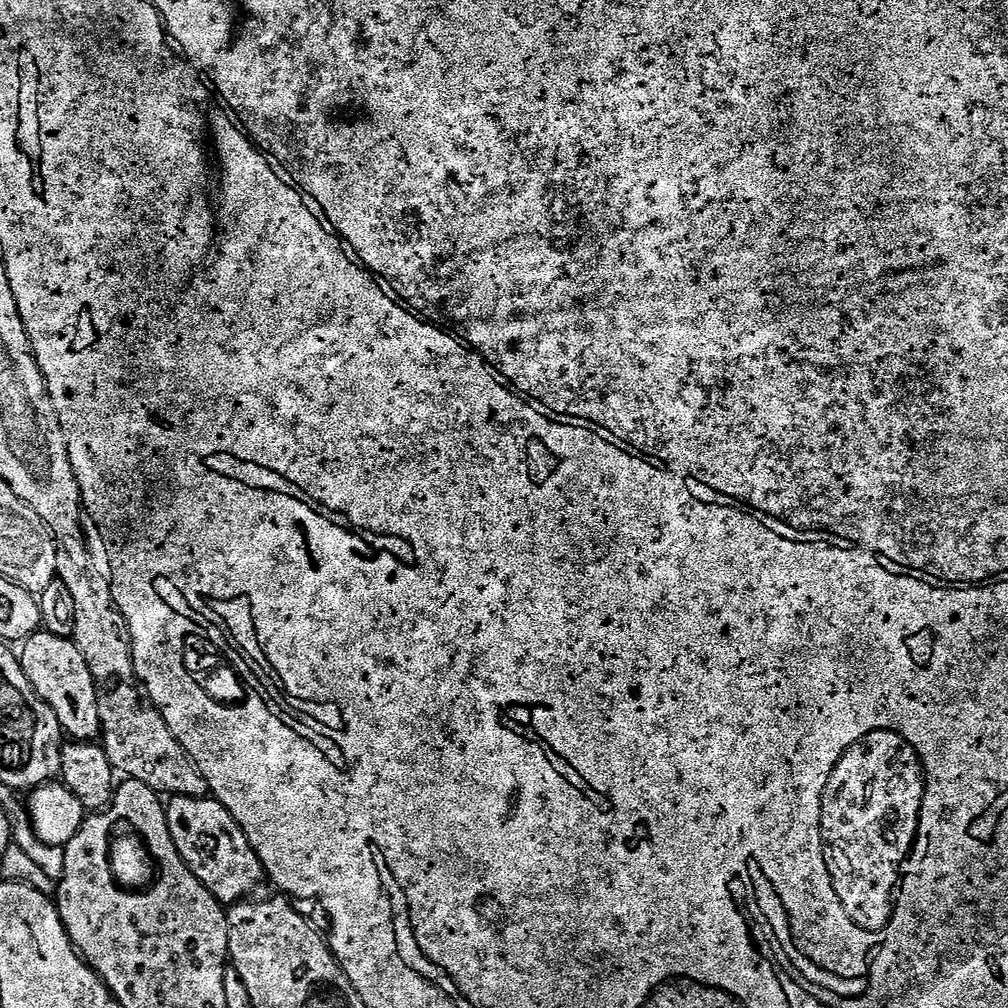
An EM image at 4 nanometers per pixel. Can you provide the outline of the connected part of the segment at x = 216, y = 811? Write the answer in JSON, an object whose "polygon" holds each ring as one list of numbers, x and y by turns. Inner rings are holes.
{"polygon":[[169,795,166,800,170,838,186,866,206,886,206,890,221,905,245,899,246,894,265,879,266,873,260,867,258,854,250,846,246,834,235,818,214,798,202,796]]}

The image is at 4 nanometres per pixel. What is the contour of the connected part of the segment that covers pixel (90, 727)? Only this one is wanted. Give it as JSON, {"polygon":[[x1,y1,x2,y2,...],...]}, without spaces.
{"polygon":[[41,630,25,639,18,656,20,668,26,674,33,690,48,704,61,726,61,731,72,740,93,741,99,737,100,705,94,687,96,681,86,666,75,641]]}

